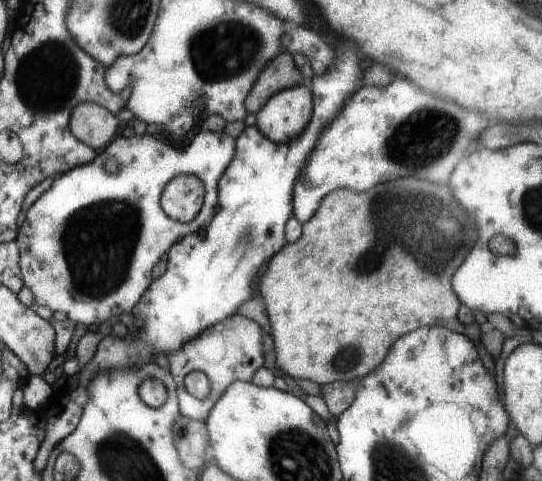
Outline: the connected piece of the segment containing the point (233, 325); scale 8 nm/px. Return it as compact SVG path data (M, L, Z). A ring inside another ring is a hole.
M234 313L225 317L210 328L206 328L200 336L184 344L177 352L168 352L169 369L177 381L177 392L181 405L181 414L190 419L206 421L210 409L222 397L226 388L236 381L250 382L252 373L263 363L261 326L258 327L251 319L244 319ZM193 371L203 371L209 381L210 393L205 400L194 397L185 386L185 377Z

